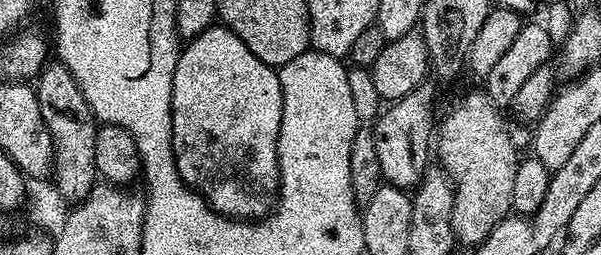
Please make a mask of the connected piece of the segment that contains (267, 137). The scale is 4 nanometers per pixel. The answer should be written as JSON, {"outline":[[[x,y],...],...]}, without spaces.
{"outline":[[[214,23],[181,48],[172,76],[172,150],[184,184],[196,190],[215,213],[241,221],[268,216],[280,187],[280,160],[276,152],[281,127],[279,72],[262,63],[227,25]]]}

